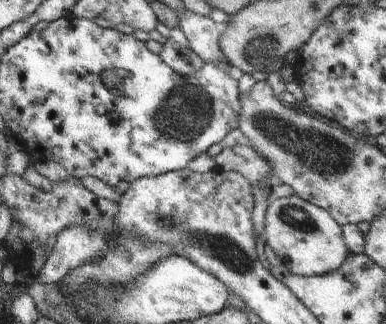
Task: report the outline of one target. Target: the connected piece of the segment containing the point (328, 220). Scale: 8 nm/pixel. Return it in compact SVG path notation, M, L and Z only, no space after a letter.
M271 194L265 217L264 237L278 259L293 274L310 277L337 270L349 251L345 247L341 225L322 208L303 200L297 195L276 197Z

